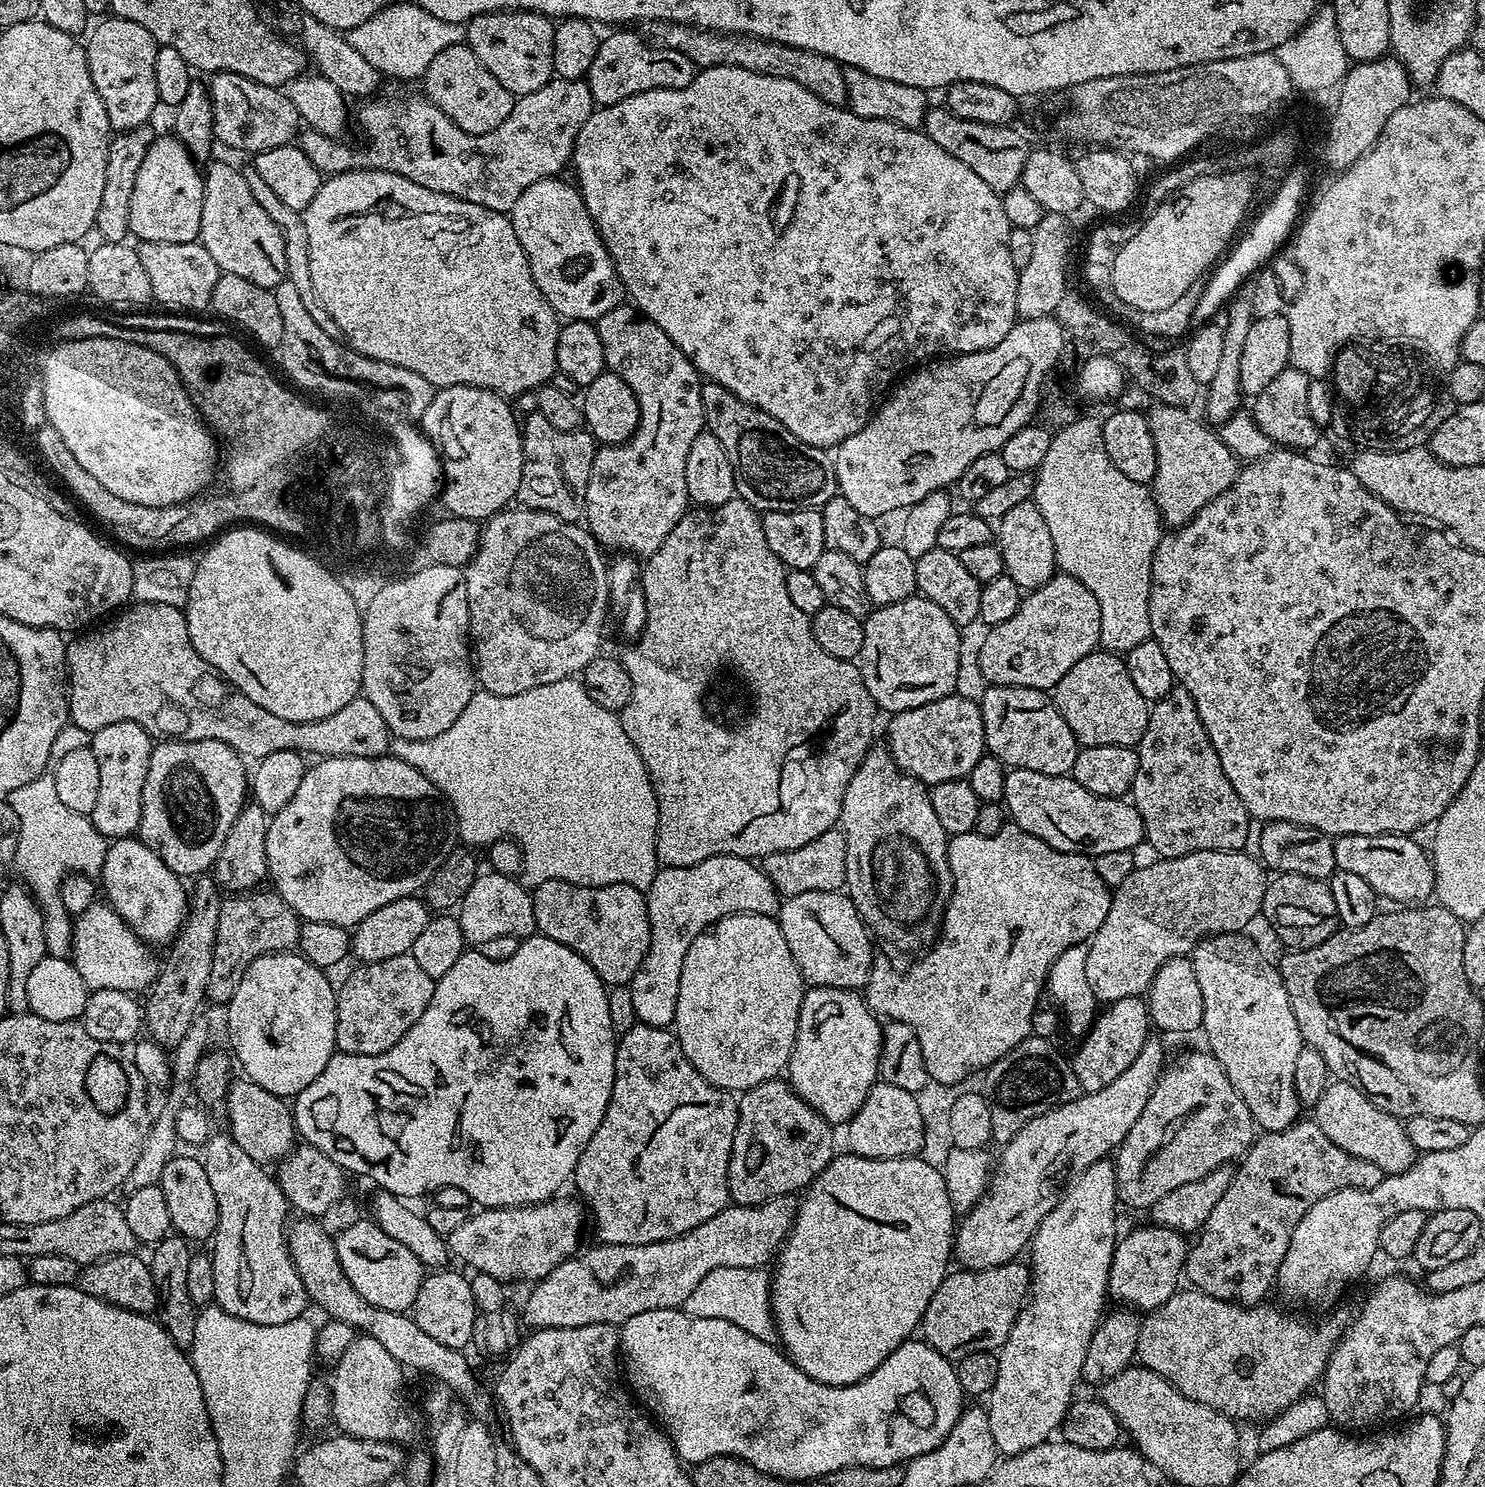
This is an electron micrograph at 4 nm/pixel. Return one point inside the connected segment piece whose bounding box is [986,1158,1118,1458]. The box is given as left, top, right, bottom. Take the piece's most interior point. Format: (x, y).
(1039, 1365)

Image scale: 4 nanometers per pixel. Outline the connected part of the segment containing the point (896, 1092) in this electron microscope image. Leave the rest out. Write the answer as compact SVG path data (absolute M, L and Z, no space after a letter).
M877 1082L866 1094L866 1102L854 1114L846 1125L848 1131L847 1151L853 1156L865 1156L871 1160L903 1160L917 1155L916 1152L924 1144L924 1112L920 1109L917 1093L907 1092L899 1086L890 1086L883 1082Z

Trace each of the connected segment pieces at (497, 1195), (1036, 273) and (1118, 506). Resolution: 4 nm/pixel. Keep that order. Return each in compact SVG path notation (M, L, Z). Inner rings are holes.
M533 934L527 938L521 939L520 944L505 960L491 960L488 956L483 956L483 951L466 950L458 958L458 962L454 962L454 966L450 966L450 970L446 970L446 974L442 974L442 978L436 981L434 986L434 994L430 998L430 1006L426 1006L426 1010L422 1010L422 1018L418 1018L418 1022L414 1022L414 1026L410 1026L410 1030L406 1030L406 1034L402 1034L402 1038L398 1042L394 1042L394 1046L390 1046L390 1050L386 1050L382 1054L374 1054L373 1056L355 1056L349 1052L337 1051L331 1058L330 1062L326 1062L326 1070L322 1070L322 1074L318 1074L318 1078L314 1078L314 1082L310 1082L310 1086L306 1086L306 1090L302 1090L299 1096L294 1100L294 1119L296 1122L297 1133L307 1143L313 1144L318 1150L322 1150L322 1154L326 1154L326 1158L330 1158L337 1164L339 1168L343 1168L345 1173L351 1174L353 1177L365 1176L368 1180L373 1180L377 1185L377 1189L389 1192L401 1198L409 1198L408 1196L424 1196L427 1194L435 1194L442 1186L458 1186L458 1190L466 1190L469 1201L473 1205L485 1208L517 1208L518 1206L526 1206L527 1204L540 1204L544 1200L550 1200L553 1196L561 1191L560 1188L564 1183L573 1179L576 1167L578 1166L578 1158L582 1154L582 1150L586 1146L586 1142L590 1142L590 1138L594 1138L594 1130L598 1130L598 1122L602 1122L602 1114L606 1114L606 1106L610 1102L610 1094L614 1090L614 1062L616 1061L616 1045L618 1043L618 1033L612 1028L610 1022L610 1002L608 1001L608 988L603 980L598 978L598 974L591 966L585 962L580 955L574 950L570 950L570 946L562 946L562 942L554 942L554 938L546 938L539 934Z
M1049 212L1042 218L1042 222L1038 222L1038 226L1032 229L1034 251L1030 254L1030 263L1025 268L1019 269L1016 314L1021 320L1053 315L1058 302L1062 302L1064 295L1070 291L1070 284L1068 284L1068 251L1072 248L1072 228L1068 225L1068 222L1070 222L1068 216L1063 216L1057 212Z
M1080 416L1065 423L1064 428L1056 428L1052 441L1050 442L1050 451L1046 453L1046 458L1042 458L1042 466L1037 468L1034 473L1034 499L1038 510L1042 510L1042 518L1046 518L1046 526L1050 530L1051 536L1054 538L1054 554L1056 555L1056 567L1065 576L1073 576L1078 578L1078 582L1082 582L1082 586L1086 586L1086 590L1090 590L1090 594L1094 594L1094 598L1098 598L1098 606L1102 614L1102 626L1100 627L1099 647L1109 652L1117 654L1126 654L1134 646L1138 646L1138 642L1146 642L1151 637L1150 630L1150 590L1152 589L1152 563L1154 562L1154 550L1158 546L1162 535L1162 521L1160 519L1160 511L1152 497L1151 487L1147 484L1139 484L1133 482L1132 479L1126 478L1126 474L1122 474L1122 470L1118 470L1118 466L1114 466L1114 462L1110 462L1110 454L1106 454L1106 442L1102 438L1102 430L1104 425L1101 417L1096 416Z

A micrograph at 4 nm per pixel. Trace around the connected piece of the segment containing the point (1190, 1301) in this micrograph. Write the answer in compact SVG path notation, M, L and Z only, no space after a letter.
M1177 1290L1162 1306L1141 1319L1136 1360L1170 1381L1186 1398L1202 1402L1236 1422L1267 1422L1321 1383L1331 1352L1342 1333L1342 1324L1338 1321L1324 1320L1315 1324L1304 1316L1291 1316L1269 1302L1245 1306L1219 1300L1205 1292L1184 1291Z

